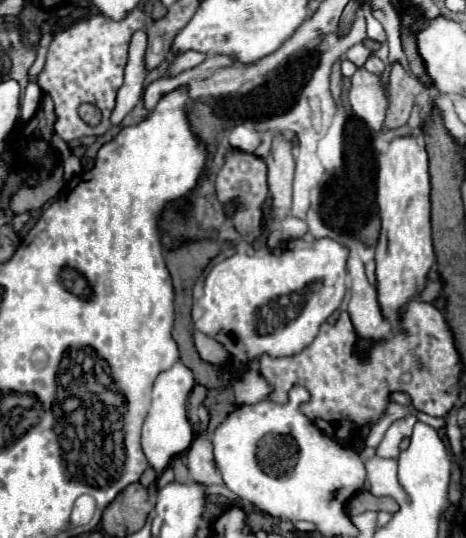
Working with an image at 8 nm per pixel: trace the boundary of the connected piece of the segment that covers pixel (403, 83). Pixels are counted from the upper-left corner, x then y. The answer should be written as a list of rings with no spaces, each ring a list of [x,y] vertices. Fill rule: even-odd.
[[[397,64],[391,72],[391,82],[389,82],[389,114],[385,118],[385,126],[389,130],[399,128],[403,124],[407,124],[409,120],[409,112],[411,106],[415,104],[415,96],[425,90],[425,86],[421,86],[421,82],[413,76],[405,74],[405,68],[401,64]]]

